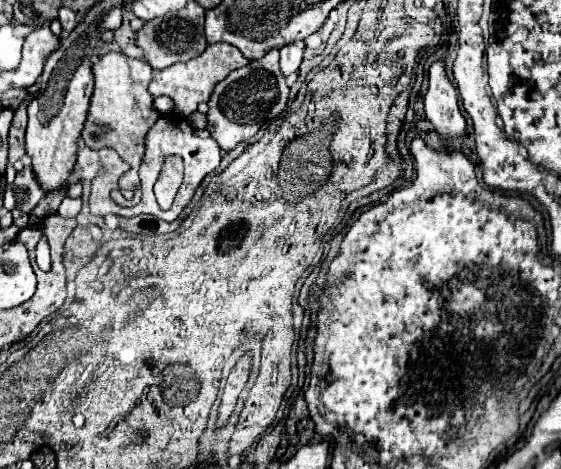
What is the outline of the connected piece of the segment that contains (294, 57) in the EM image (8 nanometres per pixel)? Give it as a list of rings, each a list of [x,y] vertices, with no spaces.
[[[294,41],[290,45],[284,45],[280,49],[280,69],[282,73],[288,77],[290,73],[298,71],[300,63],[302,63],[302,55],[304,55],[304,41]]]

